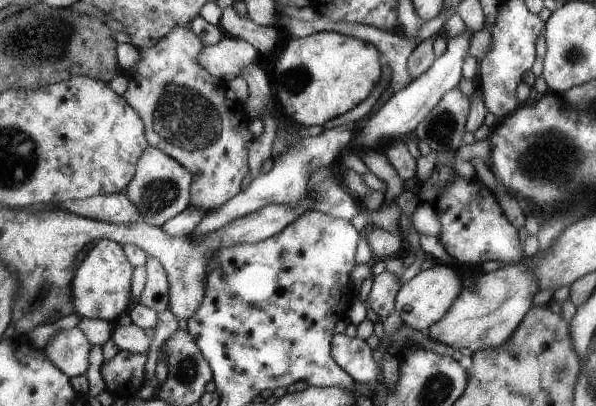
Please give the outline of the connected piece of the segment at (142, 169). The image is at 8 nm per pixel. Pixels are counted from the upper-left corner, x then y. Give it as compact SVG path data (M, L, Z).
M149 145L138 161L136 174L132 182L128 184L128 191L125 194L142 212L145 223L161 227L188 207L193 198L193 192L190 192L191 184L192 172L161 149Z

